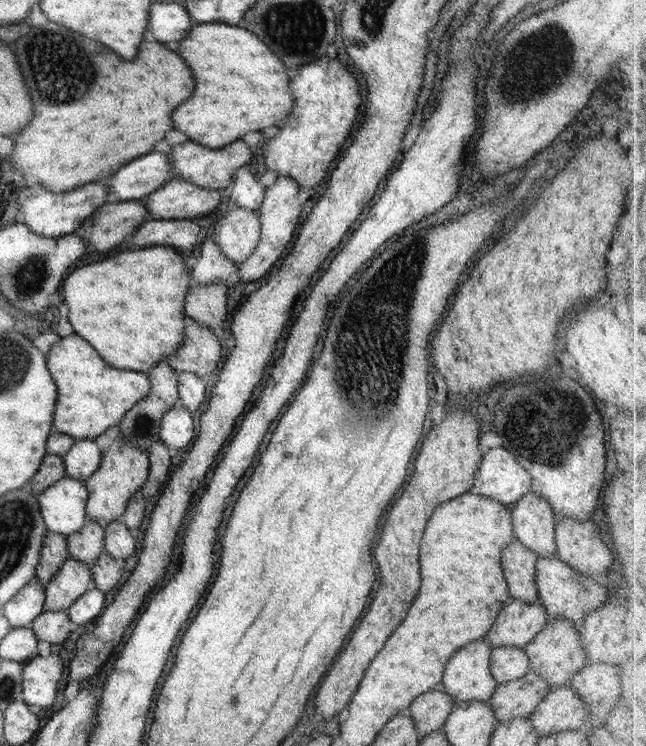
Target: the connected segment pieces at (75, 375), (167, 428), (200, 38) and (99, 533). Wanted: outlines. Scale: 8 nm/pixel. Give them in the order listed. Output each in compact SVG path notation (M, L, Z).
M66 336L53 344L46 354L46 366L58 388L54 428L74 439L94 441L110 426L116 426L124 414L150 393L147 373L108 366L80 336Z
M179 400L172 409L162 415L158 434L159 440L167 447L186 450L196 436L192 412L188 411Z
M194 22L188 36L180 42L178 54L190 66L196 88L194 94L174 110L172 122L174 128L184 132L190 141L206 148L222 148L242 138L244 132L256 132L276 124L278 120L284 120L292 111L293 100L288 88L286 66L264 42L260 42L258 36L250 34L248 30L230 24Z
M88 520L78 532L66 537L68 551L72 558L86 563L90 569L96 563L100 553L105 550L104 525Z

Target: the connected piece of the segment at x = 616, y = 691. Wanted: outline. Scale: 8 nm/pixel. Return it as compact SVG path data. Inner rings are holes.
M614 663L586 664L583 670L574 674L571 684L579 697L590 706L592 720L590 726L602 726L602 714L608 714L620 698L622 680L620 668Z

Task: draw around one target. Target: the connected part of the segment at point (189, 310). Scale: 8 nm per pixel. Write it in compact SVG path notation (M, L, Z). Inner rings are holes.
M226 282L210 285L192 283L186 293L184 310L186 315L198 321L200 325L214 330L216 324L224 322L228 302L231 301Z

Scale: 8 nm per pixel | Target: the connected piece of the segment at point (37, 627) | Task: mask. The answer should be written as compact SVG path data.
M44 611L32 622L31 630L38 641L62 644L69 637L73 624L66 611Z

